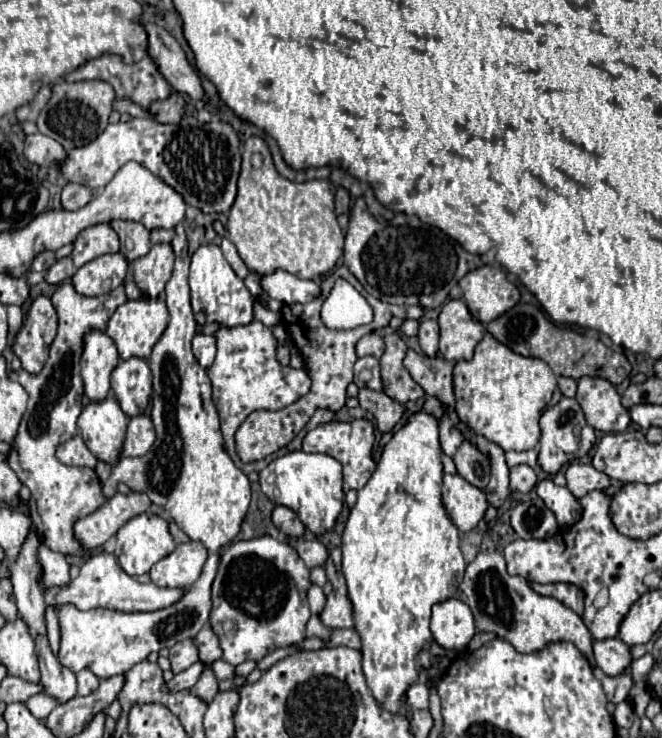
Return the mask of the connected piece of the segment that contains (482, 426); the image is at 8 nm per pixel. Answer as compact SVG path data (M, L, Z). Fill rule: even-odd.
M489 332L475 346L475 356L469 362L457 362L453 370L457 416L469 424L473 432L509 450L531 450L541 438L539 418L557 394L557 376L539 358L515 354Z

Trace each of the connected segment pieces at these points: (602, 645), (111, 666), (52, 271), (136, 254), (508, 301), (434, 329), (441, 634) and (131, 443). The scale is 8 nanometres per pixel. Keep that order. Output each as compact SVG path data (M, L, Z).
M607 638L605 642L593 642L593 654L597 660L597 666L611 678L621 676L629 664L633 662L631 658L631 648L625 646L619 638Z
M211 554L209 560L205 562L205 568L203 568L203 574L199 576L199 580L187 588L189 594L185 594L185 598L181 598L181 602L177 602L177 606L169 606L169 610L157 610L153 614L117 614L117 610L97 610L97 608L83 612L83 610L75 608L73 604L57 606L57 618L59 618L59 626L61 626L59 662L75 674L89 668L97 678L111 678L117 674L125 674L135 664L147 660L147 656L153 650L159 652L161 648L171 648L179 640L195 638L197 632L209 622L211 584L213 584L213 578L217 574L217 564L219 564L219 556Z
M67 256L67 258L61 258L61 260L57 260L49 270L47 270L47 274L45 274L45 280L49 282L49 284L55 284L55 286L59 286L59 284L63 284L65 280L69 280L73 274L77 272L77 268L75 268L75 264L73 264L73 260L71 260L71 256Z
M111 222L121 240L121 254L129 264L151 250L151 232L139 222Z
M483 266L477 270L467 272L461 280L459 286L463 290L463 300L471 312L471 316L481 322L483 326L493 322L495 318L499 318L501 314L505 314L507 310L511 310L517 302L519 302L519 290L515 284L511 284L505 276L505 272L501 268L493 268L493 266Z
M423 320L419 324L419 346L427 356L437 356L437 340L439 340L439 326L437 320Z
M449 598L443 604L433 606L431 632L435 642L447 650L467 646L475 634L475 620L469 606L459 598Z
M137 416L129 420L127 438L121 456L145 456L155 442L155 428L149 416Z

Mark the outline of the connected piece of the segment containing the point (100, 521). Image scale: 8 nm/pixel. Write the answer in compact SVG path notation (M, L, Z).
M129 492L129 494L115 494L109 498L101 508L97 508L93 514L79 518L73 524L75 540L81 544L83 550L97 550L101 548L109 538L115 536L115 532L133 516L139 516L143 512L149 512L151 500L145 492Z

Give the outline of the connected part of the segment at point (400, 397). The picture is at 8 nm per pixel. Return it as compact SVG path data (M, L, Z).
M389 334L385 336L385 346L385 354L381 356L381 376L385 382L385 394L395 398L397 402L419 400L425 392L403 366L407 344L401 340L399 334Z

